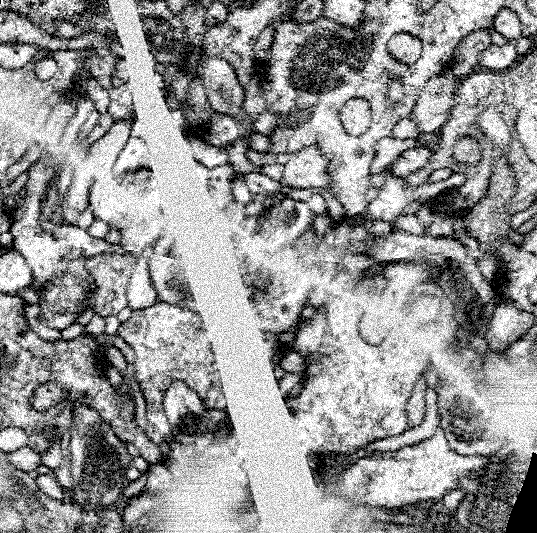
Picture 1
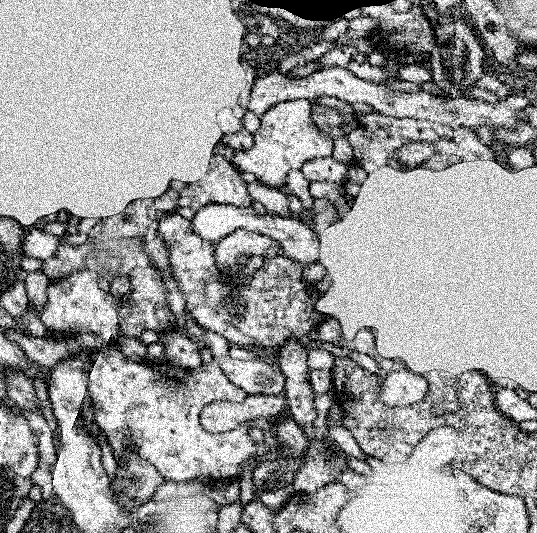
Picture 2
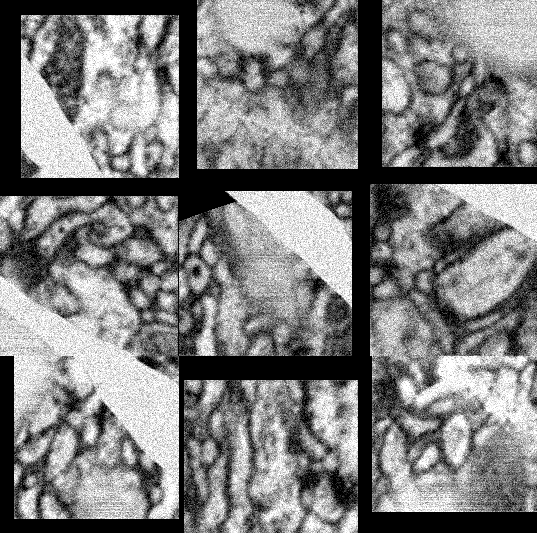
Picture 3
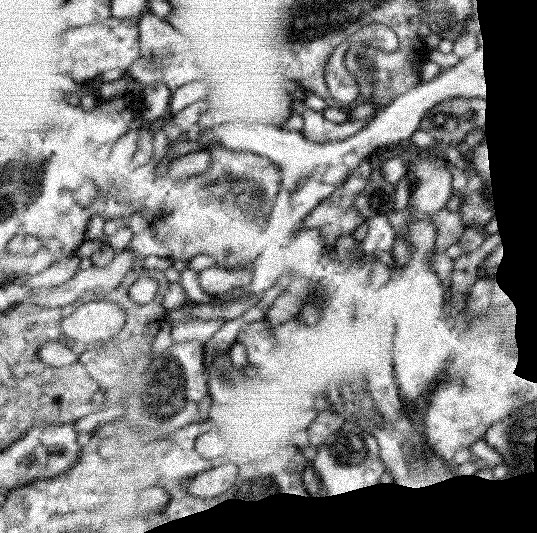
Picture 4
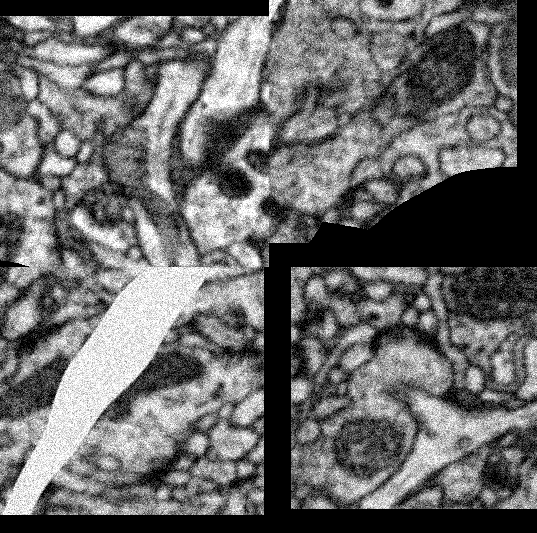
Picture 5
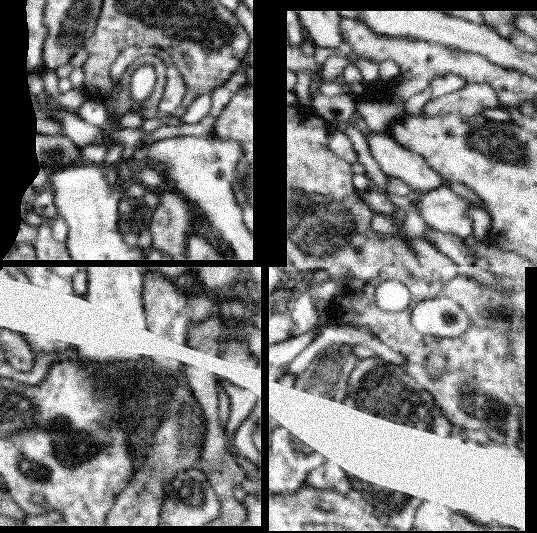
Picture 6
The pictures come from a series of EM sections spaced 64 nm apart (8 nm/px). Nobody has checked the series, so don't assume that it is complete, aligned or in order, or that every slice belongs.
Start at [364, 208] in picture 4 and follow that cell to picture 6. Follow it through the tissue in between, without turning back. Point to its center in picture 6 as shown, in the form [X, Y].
[132, 215]

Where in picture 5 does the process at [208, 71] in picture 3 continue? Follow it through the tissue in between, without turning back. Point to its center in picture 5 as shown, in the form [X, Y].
[410, 319]

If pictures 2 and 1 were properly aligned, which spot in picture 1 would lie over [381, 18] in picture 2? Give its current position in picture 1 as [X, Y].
[56, 92]

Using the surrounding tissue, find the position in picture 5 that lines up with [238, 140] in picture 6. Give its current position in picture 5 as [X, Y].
[428, 399]

